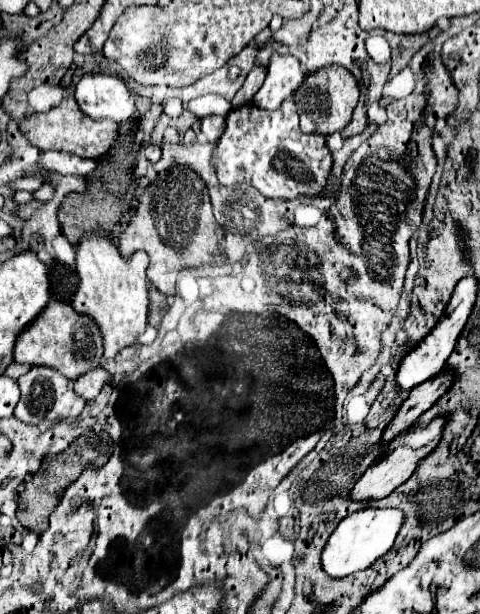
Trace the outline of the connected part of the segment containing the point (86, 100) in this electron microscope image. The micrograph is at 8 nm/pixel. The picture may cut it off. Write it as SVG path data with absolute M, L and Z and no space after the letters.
M85 74L77 82L75 100L79 108L95 120L111 118L125 122L135 114L135 100L125 82L117 76Z

